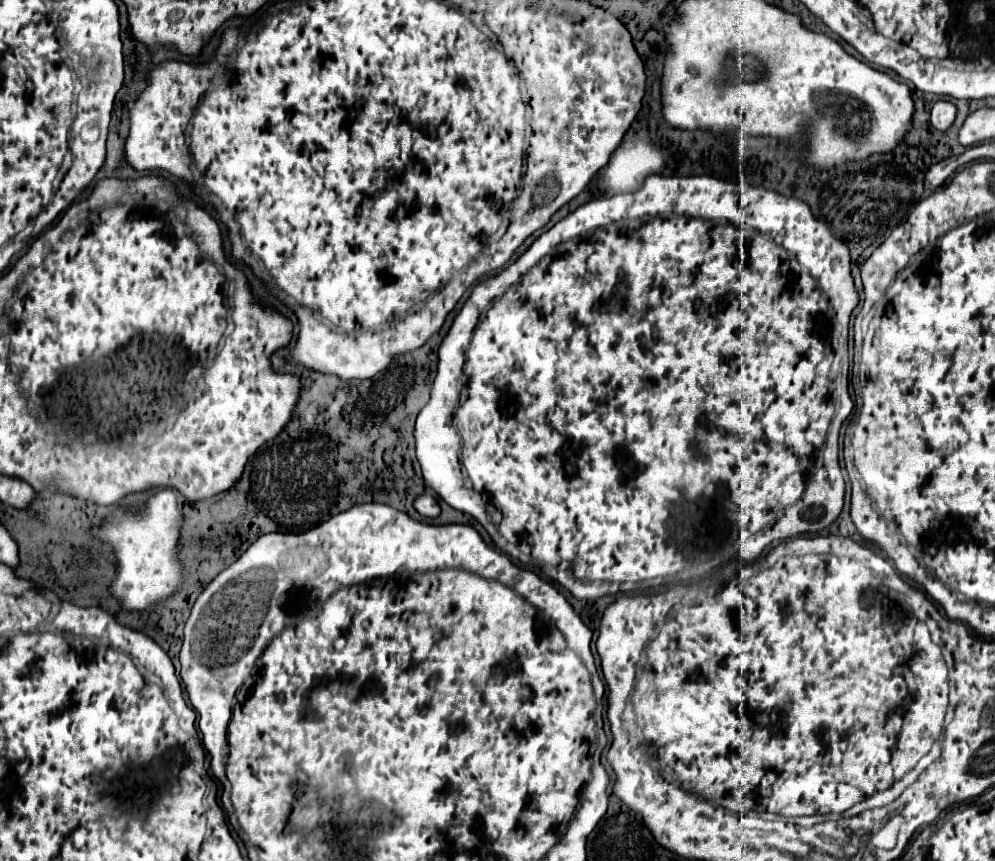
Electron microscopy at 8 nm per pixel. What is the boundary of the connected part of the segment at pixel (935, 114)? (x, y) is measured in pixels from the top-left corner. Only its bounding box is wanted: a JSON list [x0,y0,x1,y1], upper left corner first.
[931,101,957,131]

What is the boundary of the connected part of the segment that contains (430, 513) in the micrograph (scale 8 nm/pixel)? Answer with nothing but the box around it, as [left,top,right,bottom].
[413,495,439,517]

